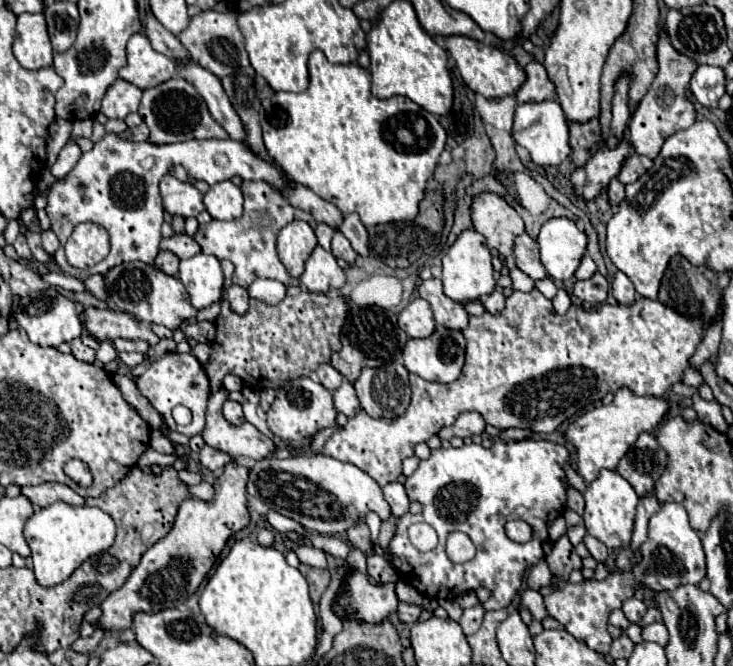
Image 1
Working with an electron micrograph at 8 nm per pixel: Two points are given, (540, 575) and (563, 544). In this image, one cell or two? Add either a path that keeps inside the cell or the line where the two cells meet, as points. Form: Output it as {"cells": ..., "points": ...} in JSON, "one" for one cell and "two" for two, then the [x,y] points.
{"cells":"two","points":[[546,557],[554,581]]}

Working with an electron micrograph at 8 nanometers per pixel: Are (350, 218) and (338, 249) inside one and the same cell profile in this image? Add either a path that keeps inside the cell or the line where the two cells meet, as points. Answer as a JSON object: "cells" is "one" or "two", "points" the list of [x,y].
{"cells":"two","points":[[338,230],[341,233],[343,233],[343,235],[345,235],[347,239],[349,239],[351,245],[353,246],[353,249],[358,253],[358,255]]}

